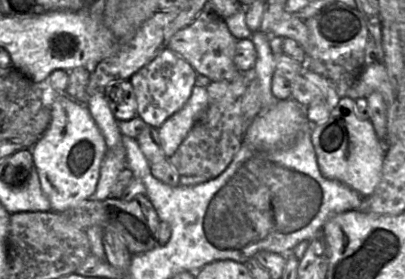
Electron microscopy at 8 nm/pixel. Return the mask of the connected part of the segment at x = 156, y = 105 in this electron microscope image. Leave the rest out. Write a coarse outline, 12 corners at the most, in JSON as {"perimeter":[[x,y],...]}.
{"perimeter":[[164,49],[129,79],[137,116],[158,129],[197,74]]}

